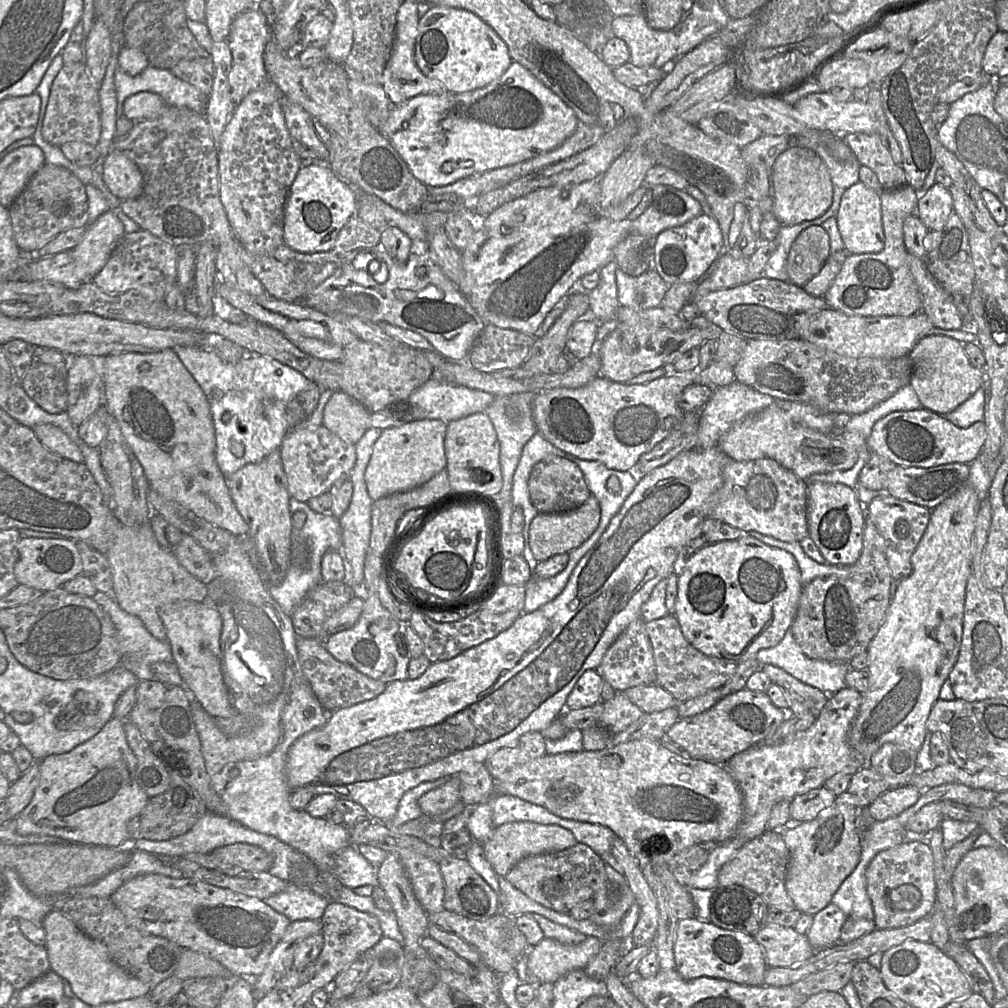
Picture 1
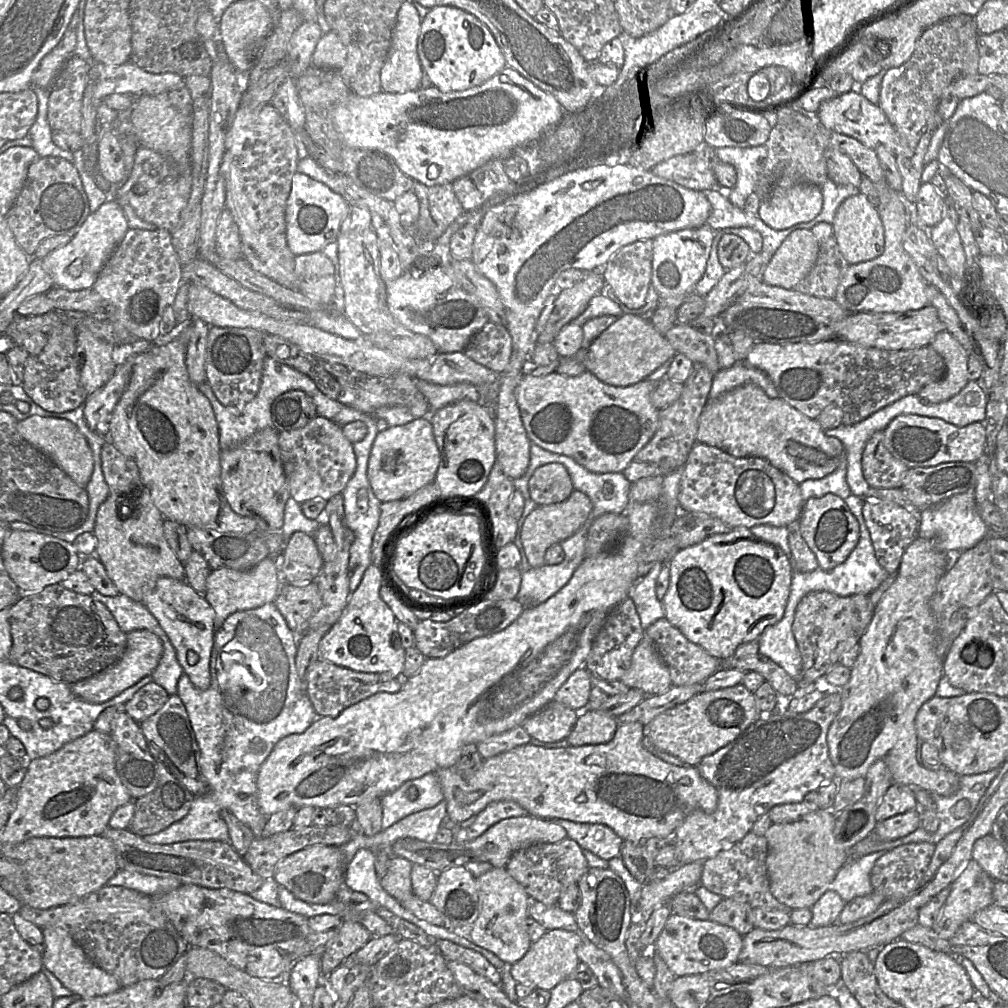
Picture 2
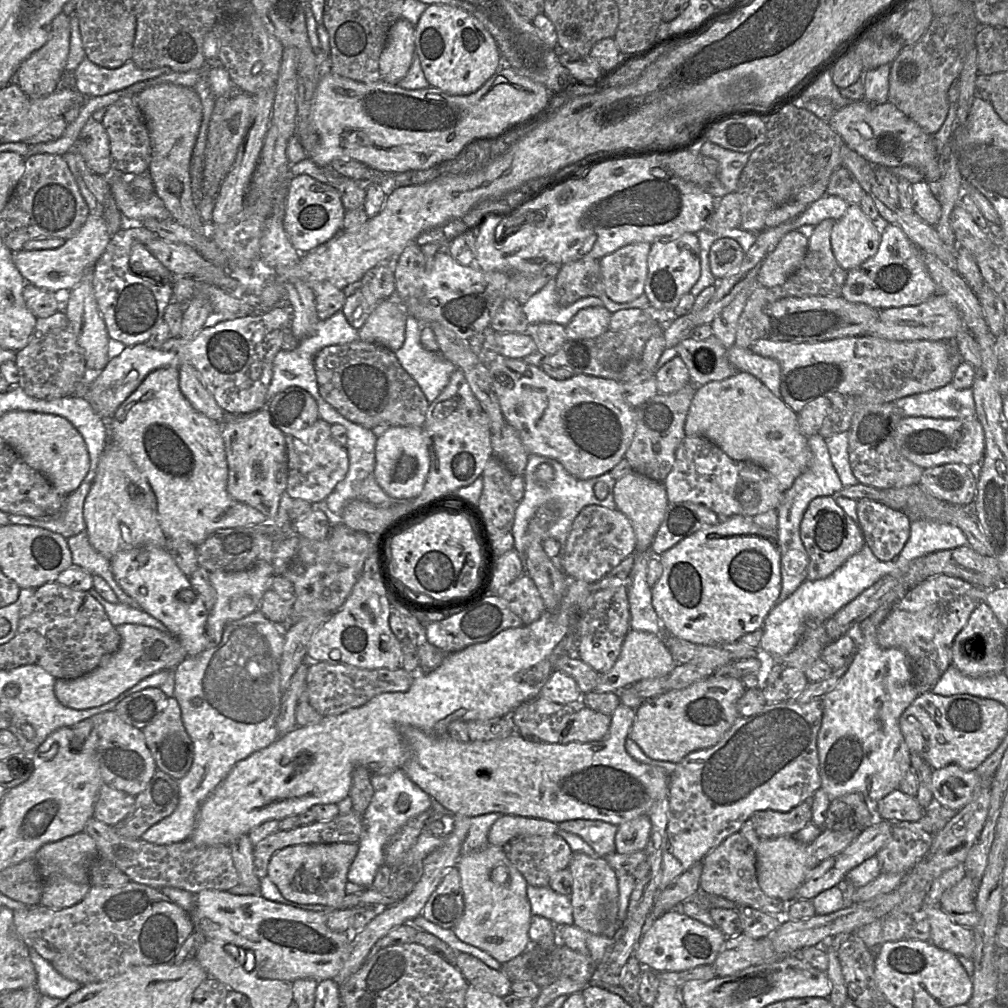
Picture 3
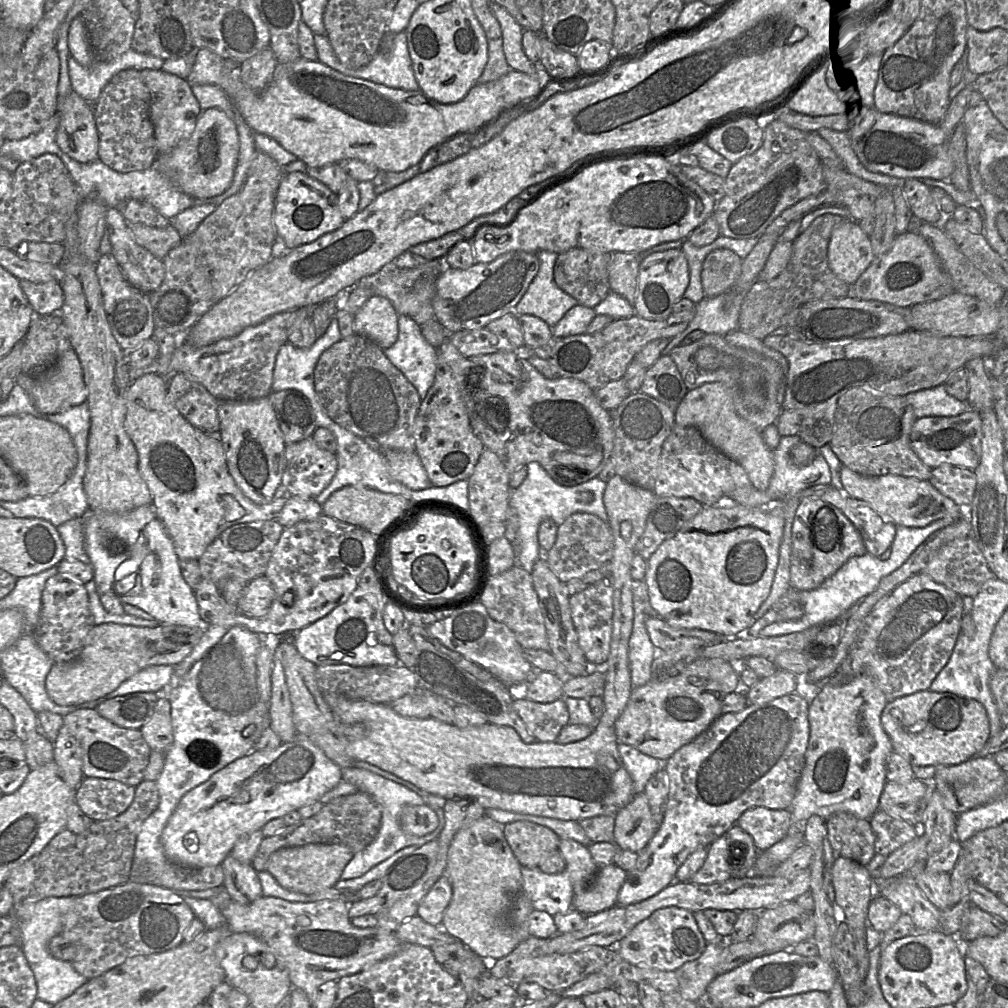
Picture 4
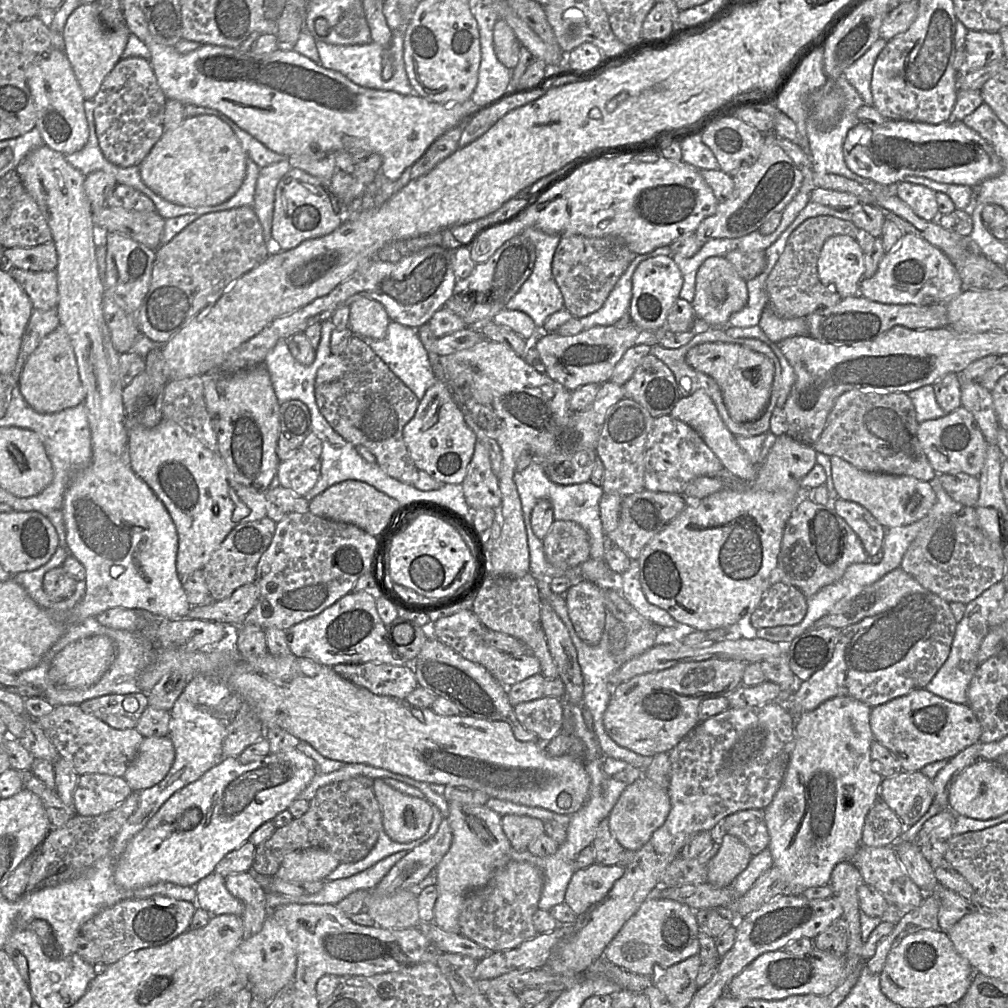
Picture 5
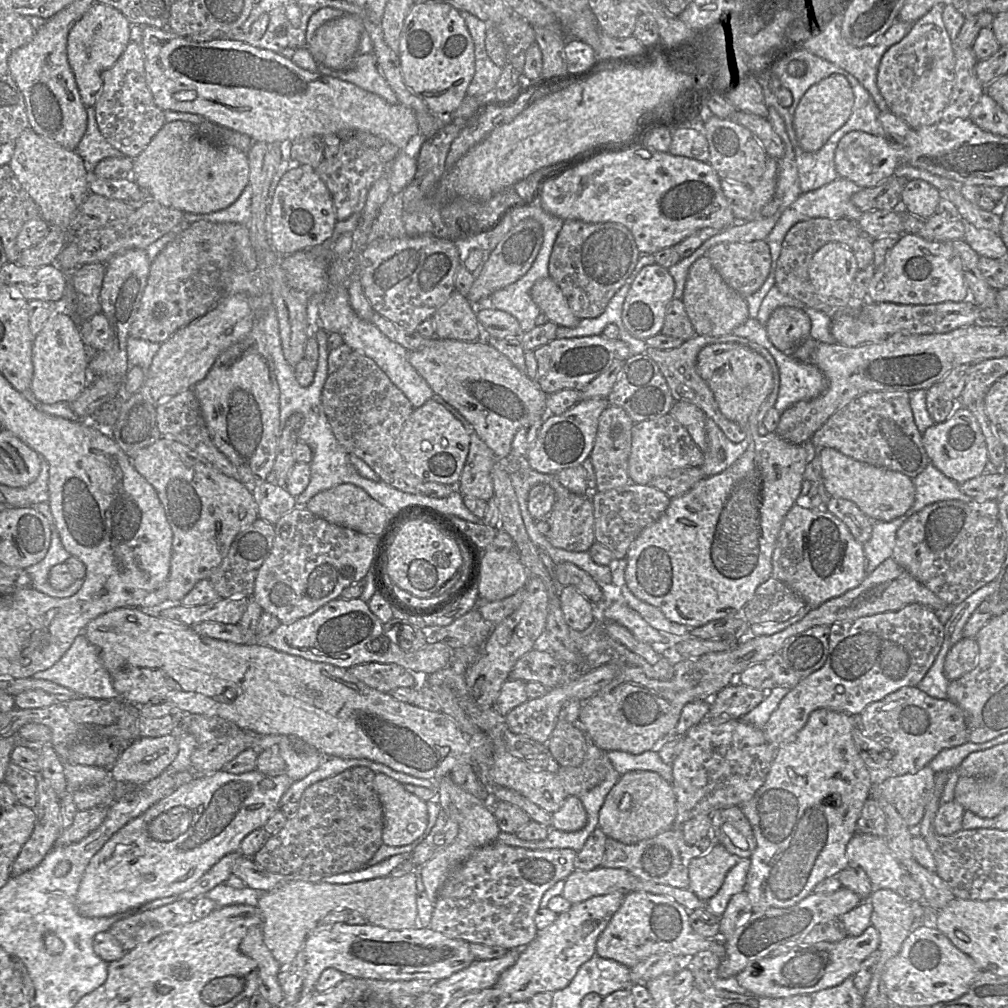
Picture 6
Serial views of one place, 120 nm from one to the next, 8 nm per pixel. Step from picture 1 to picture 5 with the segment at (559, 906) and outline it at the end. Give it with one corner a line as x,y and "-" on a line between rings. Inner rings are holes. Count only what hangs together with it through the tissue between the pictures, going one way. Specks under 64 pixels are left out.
504,815
501,817
503,831
516,851
527,850
528,845
545,833
544,822
529,816

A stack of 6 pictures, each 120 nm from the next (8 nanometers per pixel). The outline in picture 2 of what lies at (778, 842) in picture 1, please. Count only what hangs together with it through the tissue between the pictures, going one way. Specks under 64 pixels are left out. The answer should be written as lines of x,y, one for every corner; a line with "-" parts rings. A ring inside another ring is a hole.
749,832
731,848
703,861
700,885
723,898
736,898
749,903
753,908
775,909
790,913
792,909
779,902
770,891
766,868
768,843
764,835

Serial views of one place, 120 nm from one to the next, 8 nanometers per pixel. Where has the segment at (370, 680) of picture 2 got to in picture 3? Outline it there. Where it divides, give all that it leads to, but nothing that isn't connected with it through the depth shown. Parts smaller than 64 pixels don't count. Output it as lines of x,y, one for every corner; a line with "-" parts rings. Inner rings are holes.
310,662
307,692
310,704
318,713
322,716
333,716
360,707
381,693
407,691
414,675
402,667
395,670
386,668
369,670
343,664

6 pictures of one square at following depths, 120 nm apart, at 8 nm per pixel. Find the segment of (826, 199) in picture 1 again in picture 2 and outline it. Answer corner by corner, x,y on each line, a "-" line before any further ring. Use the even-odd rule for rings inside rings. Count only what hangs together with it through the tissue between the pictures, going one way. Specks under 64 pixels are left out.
798,184
776,187
763,199
758,217
775,230
785,230
799,223
813,220
822,210
821,187

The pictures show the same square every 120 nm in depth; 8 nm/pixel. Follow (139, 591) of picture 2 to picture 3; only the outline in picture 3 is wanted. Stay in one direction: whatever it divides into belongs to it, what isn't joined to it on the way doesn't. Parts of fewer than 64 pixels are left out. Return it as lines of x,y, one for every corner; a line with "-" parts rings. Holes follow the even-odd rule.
109,440
96,469
96,475
84,502
84,519
89,542
110,560
116,553
138,546
168,548
168,538
158,520
156,496
129,455

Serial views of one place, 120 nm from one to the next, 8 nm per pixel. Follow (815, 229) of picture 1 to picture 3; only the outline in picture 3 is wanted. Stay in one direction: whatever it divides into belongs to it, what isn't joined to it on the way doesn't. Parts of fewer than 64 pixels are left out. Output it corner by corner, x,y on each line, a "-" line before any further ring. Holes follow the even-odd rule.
800,231
787,233
764,260
757,285
772,288
782,285
800,267
807,252
808,238

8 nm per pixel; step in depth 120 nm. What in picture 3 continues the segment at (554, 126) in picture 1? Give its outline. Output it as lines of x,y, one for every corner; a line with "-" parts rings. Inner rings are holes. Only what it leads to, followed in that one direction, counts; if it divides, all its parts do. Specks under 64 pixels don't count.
509,66
499,68
498,71
479,90
464,96
450,95
431,86
424,89
414,90
404,89
397,85
391,85
382,80
373,83
363,83
336,75
331,71
327,71
317,84
312,102
311,114
314,126
319,135
319,144
308,156
308,158
321,168
330,168
331,162
335,159
352,159
365,164
378,173
401,173
409,170
425,170
443,161
455,158
463,150
463,148
473,140
494,139
504,134
511,128
525,123
529,117
549,105
550,98
551,92
543,84
528,78

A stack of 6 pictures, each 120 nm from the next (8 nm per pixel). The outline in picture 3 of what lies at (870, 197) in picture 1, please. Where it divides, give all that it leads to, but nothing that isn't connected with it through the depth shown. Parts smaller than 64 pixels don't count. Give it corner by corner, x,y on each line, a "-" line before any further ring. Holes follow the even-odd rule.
851,204
844,215
834,222
831,247
838,264
846,271
850,271
877,253
881,237
882,228
878,221
872,221
866,216
860,204

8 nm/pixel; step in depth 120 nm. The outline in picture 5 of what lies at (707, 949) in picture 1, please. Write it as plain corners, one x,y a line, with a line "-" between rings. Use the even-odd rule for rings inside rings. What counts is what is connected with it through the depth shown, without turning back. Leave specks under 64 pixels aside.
650,896
605,948
603,957
635,974
652,976
699,955
699,933
695,912
690,907
677,901

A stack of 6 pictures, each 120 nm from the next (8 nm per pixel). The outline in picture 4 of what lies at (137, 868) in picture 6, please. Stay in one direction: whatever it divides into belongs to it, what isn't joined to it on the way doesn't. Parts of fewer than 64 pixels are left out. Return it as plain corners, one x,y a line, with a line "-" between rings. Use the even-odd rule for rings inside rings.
299,734
294,741
282,743
274,750
254,750
229,763
181,798
162,832
165,855
169,861
187,867
220,865
241,838
261,830
272,819
318,801
342,780
341,768
312,741

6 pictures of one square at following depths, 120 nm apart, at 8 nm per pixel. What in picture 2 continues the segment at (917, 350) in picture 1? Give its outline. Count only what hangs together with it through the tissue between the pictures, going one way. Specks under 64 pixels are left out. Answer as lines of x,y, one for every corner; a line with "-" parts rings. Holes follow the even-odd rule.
946,330
937,333
929,344
943,358
945,375
924,386
917,396
925,404
936,404
958,394
969,382
967,361
970,351

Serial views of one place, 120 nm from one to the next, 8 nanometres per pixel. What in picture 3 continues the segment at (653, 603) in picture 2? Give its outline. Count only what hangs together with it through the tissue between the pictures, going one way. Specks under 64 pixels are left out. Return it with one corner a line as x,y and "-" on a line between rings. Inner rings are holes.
650,550
634,553
634,567
627,582
632,630
662,633
662,623
652,604
652,592
647,583

